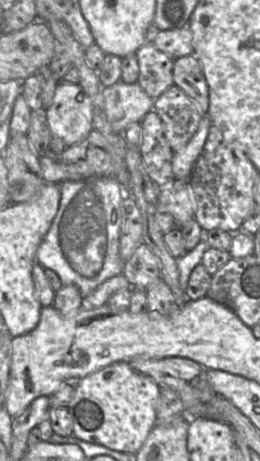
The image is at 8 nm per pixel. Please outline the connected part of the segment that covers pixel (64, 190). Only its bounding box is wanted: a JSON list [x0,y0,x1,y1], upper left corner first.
[36,177,126,298]

